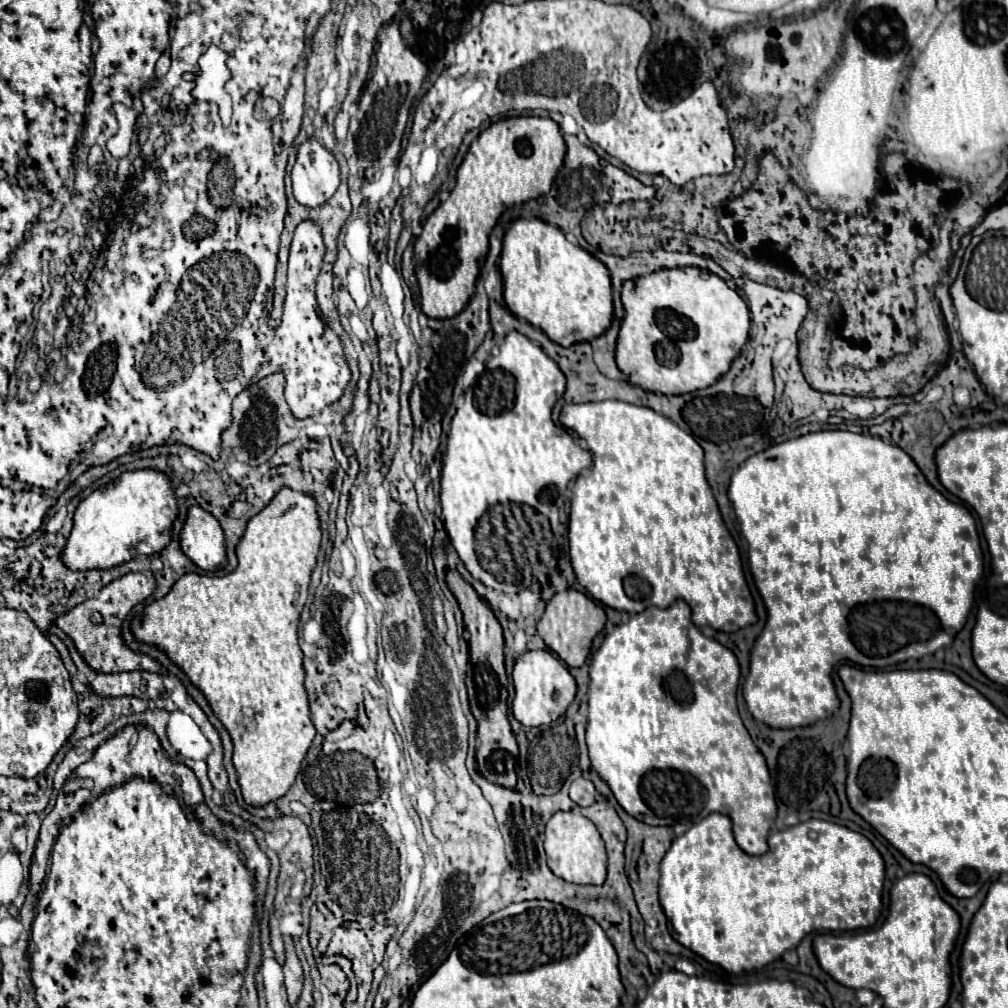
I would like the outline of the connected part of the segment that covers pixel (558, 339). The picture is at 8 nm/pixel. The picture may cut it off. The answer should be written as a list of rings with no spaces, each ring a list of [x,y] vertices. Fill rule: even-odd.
[[[515,220],[503,236],[499,270],[507,308],[543,330],[555,344],[585,342],[609,328],[613,316],[609,270],[589,252],[571,244],[557,226],[543,220]]]

